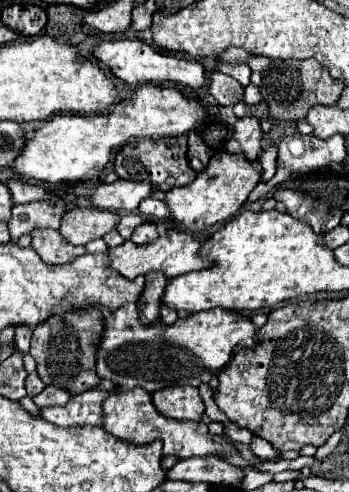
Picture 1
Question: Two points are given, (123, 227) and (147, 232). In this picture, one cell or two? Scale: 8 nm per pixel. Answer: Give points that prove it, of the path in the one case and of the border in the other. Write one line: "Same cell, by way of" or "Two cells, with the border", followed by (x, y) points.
Two cells, with the border (131, 239), (131, 236), (133, 235), (133, 230), (135, 230), (135, 228), (138, 225), (144, 224), (147, 220)

